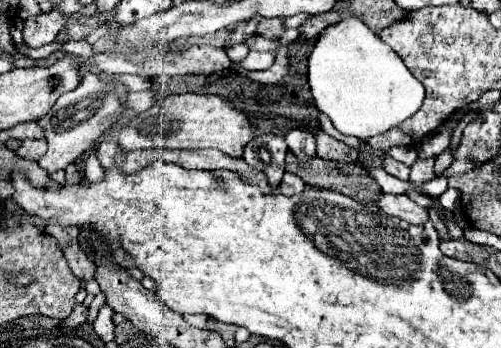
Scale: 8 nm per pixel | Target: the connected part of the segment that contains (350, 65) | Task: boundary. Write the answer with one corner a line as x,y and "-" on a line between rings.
345,17
335,25
329,25
317,39
313,53
309,55
309,87
311,95
315,99
315,105
321,113
325,113
337,131
343,135
353,135
359,139
369,139
373,135
381,135
411,115
419,111
425,99
423,85
411,75
411,71
405,67
401,57
385,45
365,23
357,17

